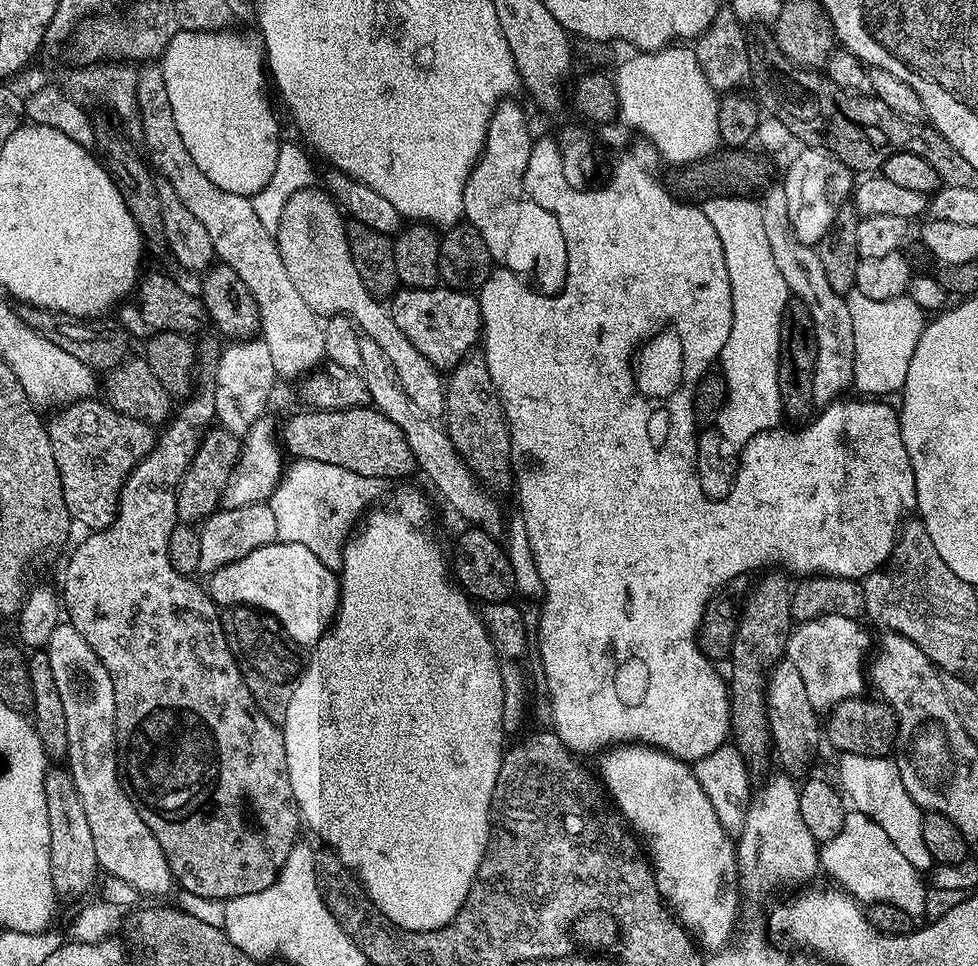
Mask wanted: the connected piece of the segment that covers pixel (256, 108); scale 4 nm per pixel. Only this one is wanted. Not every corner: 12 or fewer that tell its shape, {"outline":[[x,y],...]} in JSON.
{"outline":[[179,32],[166,94],[194,166],[253,197],[282,143],[264,45]]}

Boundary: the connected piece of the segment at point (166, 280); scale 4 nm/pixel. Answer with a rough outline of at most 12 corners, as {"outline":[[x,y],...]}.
{"outline":[[145,271],[119,327],[132,338],[203,333],[199,295]]}

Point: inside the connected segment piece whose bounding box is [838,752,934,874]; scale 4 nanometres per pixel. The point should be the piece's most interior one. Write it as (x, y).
(873, 783)

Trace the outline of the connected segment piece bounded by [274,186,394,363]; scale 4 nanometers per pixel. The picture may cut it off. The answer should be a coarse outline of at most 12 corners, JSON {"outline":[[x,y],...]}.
{"outline":[[323,187],[292,194],[274,235],[320,318],[341,314],[393,363],[391,311],[362,286]]}

